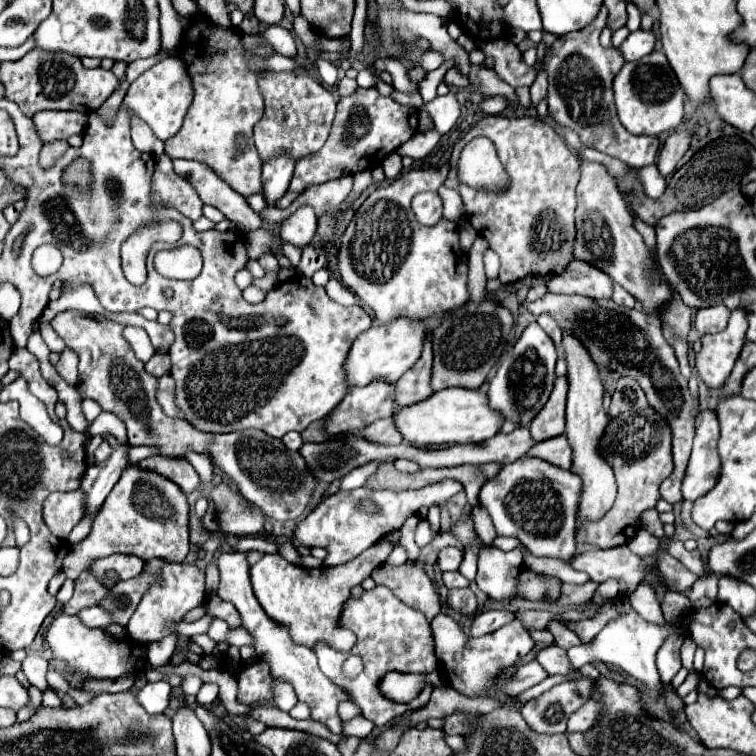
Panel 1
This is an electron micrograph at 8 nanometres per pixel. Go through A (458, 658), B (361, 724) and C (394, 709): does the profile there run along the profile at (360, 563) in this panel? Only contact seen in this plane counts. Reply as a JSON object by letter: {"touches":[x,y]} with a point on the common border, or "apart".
{"A":"apart","B":"apart","C":{"touches":[343,628]}}

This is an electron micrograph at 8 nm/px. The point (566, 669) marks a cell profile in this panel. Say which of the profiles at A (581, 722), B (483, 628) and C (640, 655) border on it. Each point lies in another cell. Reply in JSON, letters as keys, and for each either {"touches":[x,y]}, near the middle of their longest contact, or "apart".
{"A":"apart","B":"apart","C":{"touches":[569,660]}}

